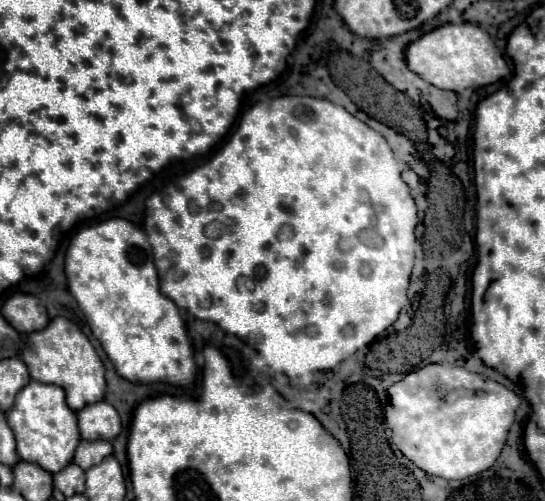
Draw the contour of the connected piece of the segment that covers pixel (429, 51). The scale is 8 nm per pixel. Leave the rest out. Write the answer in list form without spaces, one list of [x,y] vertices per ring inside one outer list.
[[[444,24],[420,36],[406,48],[406,64],[412,72],[440,90],[462,92],[474,86],[494,84],[510,76],[510,68],[498,52],[494,40],[476,24]]]

